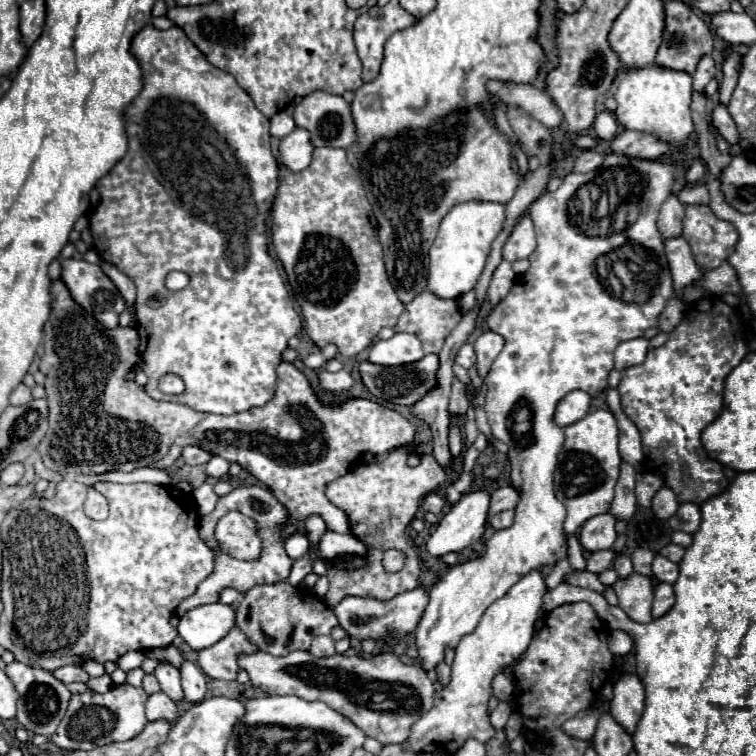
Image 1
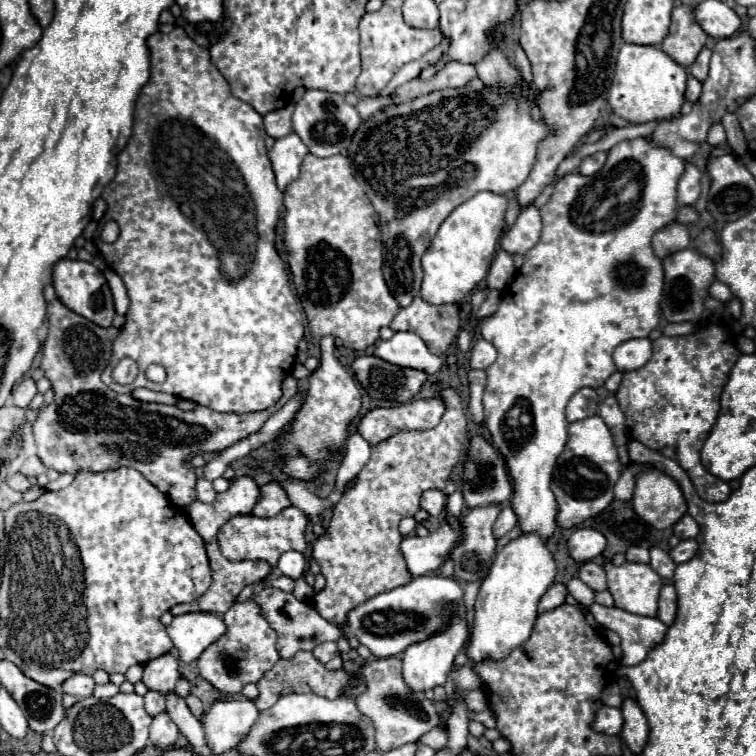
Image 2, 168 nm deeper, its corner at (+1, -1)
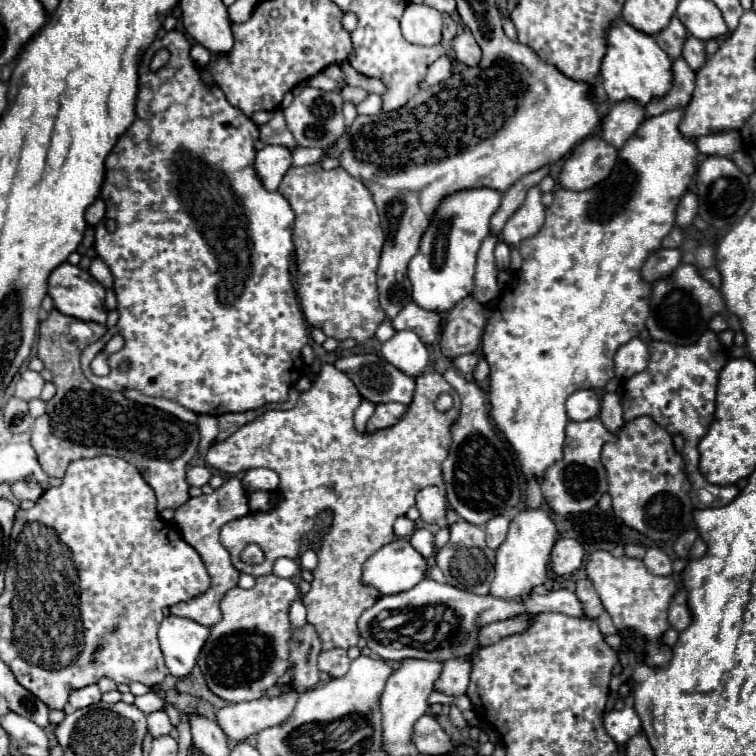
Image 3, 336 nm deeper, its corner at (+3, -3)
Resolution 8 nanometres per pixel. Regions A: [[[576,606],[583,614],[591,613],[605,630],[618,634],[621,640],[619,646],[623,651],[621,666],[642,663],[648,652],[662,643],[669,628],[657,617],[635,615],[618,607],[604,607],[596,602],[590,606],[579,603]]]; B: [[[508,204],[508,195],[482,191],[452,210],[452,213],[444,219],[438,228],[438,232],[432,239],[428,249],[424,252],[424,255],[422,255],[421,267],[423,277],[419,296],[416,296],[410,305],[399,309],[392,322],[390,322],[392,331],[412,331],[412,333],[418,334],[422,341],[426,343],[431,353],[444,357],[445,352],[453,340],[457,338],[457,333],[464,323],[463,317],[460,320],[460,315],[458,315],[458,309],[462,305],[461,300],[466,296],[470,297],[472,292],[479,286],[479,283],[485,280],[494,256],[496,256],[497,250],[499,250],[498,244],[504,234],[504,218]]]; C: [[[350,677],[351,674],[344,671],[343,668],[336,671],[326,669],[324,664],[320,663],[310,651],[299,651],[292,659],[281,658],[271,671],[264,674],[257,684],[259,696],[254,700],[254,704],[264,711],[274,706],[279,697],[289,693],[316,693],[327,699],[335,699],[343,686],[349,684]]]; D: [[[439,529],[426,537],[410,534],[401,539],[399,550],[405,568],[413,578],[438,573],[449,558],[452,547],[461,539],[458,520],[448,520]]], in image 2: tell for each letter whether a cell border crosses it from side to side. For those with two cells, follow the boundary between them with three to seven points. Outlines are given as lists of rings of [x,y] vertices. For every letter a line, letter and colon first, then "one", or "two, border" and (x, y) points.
A: one
B: two, border (419, 296), (432, 304), (456, 303), (459, 305)
C: one
D: one

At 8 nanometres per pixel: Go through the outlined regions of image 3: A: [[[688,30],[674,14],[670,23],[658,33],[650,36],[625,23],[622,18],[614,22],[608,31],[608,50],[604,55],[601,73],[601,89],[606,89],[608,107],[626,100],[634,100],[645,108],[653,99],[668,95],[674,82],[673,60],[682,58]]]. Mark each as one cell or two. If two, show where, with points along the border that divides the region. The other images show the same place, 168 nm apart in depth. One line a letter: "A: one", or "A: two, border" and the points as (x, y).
A: two, border (655, 36), (654, 39), (657, 44), (672, 60)

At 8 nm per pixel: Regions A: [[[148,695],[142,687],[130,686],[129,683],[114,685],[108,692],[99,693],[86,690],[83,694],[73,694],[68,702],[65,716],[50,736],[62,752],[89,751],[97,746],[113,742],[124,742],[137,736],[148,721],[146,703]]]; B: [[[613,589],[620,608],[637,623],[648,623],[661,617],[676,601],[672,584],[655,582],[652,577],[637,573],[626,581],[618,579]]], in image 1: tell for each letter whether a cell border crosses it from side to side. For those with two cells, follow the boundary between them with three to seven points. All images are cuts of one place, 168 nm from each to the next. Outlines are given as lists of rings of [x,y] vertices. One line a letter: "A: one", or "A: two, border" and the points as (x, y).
A: one
B: two, border (655, 582), (651, 593), (651, 614), (654, 617)

